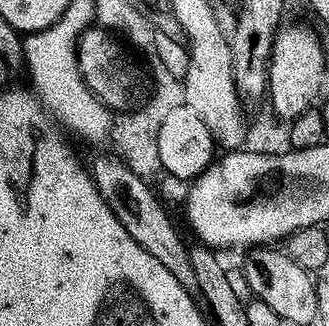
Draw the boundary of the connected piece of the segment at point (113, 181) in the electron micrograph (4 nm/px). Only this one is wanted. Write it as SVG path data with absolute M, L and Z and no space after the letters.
M98 156L90 164L92 183L103 196L103 200L110 206L112 213L126 229L132 238L148 254L158 259L167 268L179 284L188 293L199 293L196 276L189 264L189 254L186 244L183 244L177 230L174 228L166 210L167 207L159 198L155 189L145 180L136 175L132 169L119 157Z

